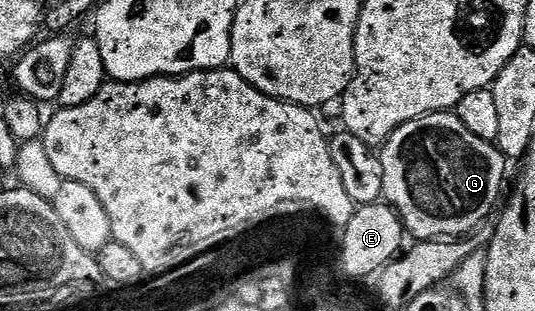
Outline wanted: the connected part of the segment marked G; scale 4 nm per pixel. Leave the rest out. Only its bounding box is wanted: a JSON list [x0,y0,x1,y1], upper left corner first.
[378,112,508,240]

